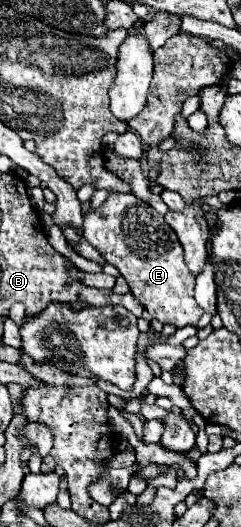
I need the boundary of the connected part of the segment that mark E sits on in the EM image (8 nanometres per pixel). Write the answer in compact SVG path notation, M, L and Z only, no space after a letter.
M110 193L100 209L84 215L84 237L114 265L130 285L132 295L160 323L196 325L202 307L194 301L194 275L182 259L182 245L164 217L132 193Z

